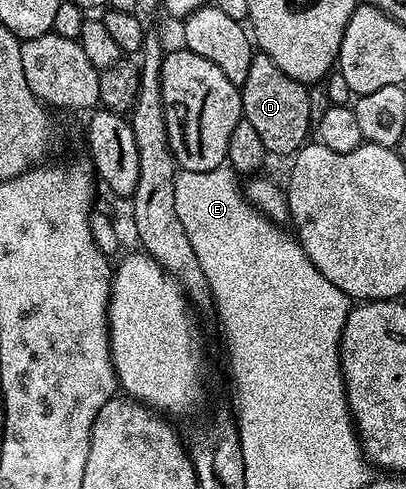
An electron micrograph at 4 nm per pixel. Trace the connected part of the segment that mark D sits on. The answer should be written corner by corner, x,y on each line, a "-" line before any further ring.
255,54
252,65
248,65
248,77
244,77
240,90
242,117
256,129
264,149
271,156
293,156
311,138
312,122
308,115
307,84
288,77
288,73
284,73
284,69
280,69
276,61
272,61
272,57

